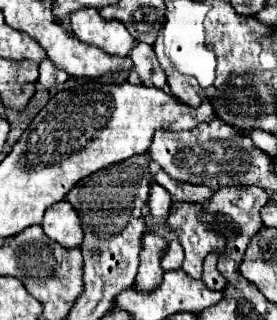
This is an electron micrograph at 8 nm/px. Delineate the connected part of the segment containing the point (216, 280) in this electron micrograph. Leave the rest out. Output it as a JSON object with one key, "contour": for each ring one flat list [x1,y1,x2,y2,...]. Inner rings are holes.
{"contour":[[217,252,207,254,207,258,205,258,205,262,203,262,203,276,201,276,201,280,203,280,209,288,213,288,213,290,223,290,225,284,227,284,227,280,225,280,225,278,221,276,221,272,217,270,217,260,219,260,219,254,217,254]]}

